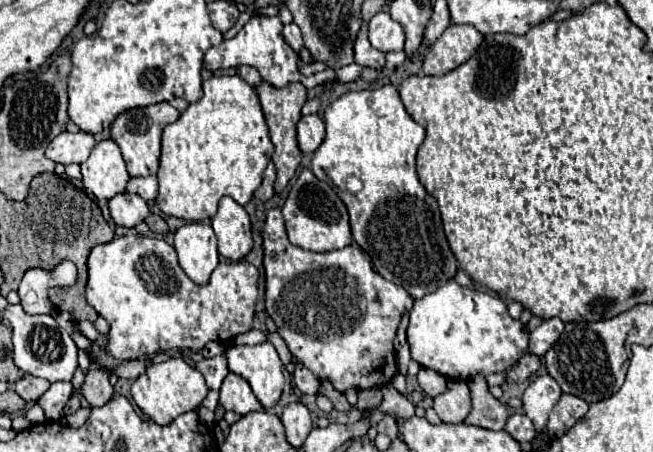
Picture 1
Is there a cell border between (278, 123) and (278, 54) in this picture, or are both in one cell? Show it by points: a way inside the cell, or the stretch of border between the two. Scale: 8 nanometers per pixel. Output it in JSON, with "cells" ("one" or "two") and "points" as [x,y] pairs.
{"cells":"two","points":[[262,79],[270,82],[277,88],[282,88],[291,82],[302,82],[303,86],[308,89]]}

